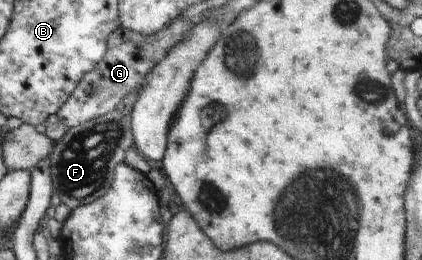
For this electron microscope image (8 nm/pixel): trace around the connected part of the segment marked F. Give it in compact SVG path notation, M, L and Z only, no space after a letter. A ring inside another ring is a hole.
M117 109L83 124L69 127L63 137L54 143L54 147L48 156L52 188L59 194L59 200L73 210L78 206L101 198L112 185L115 167L124 162L125 151L134 146L132 136L130 117L123 117Z

